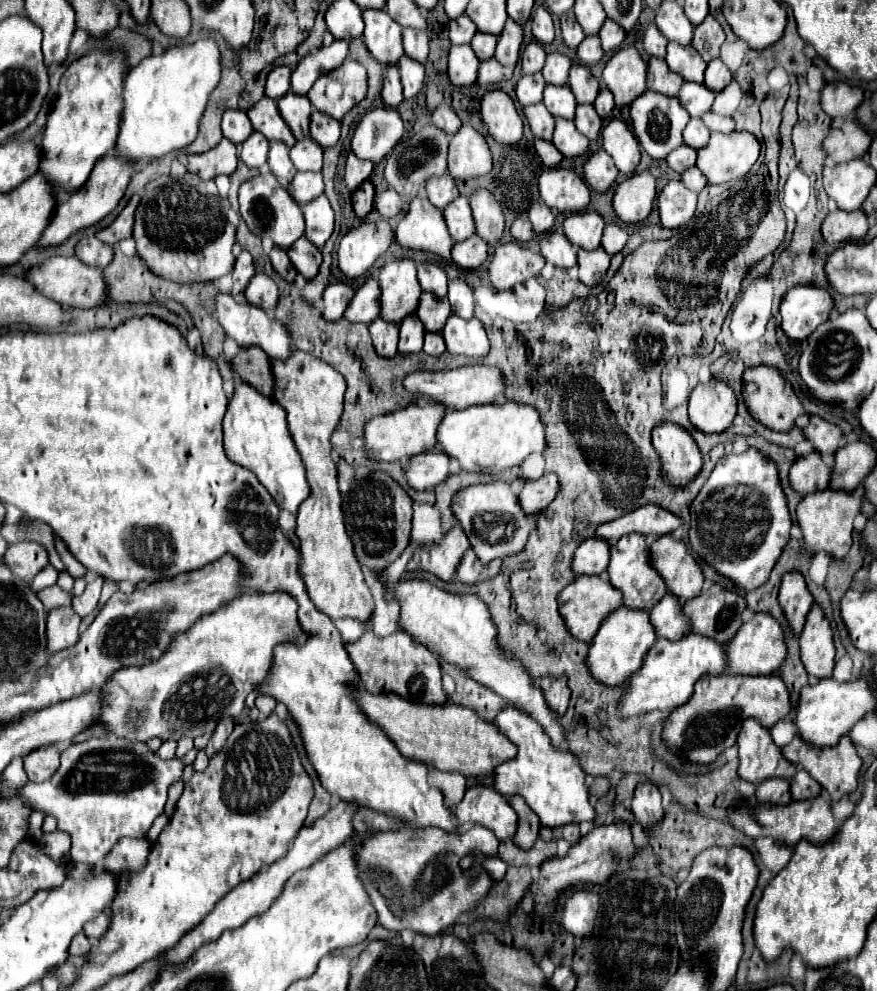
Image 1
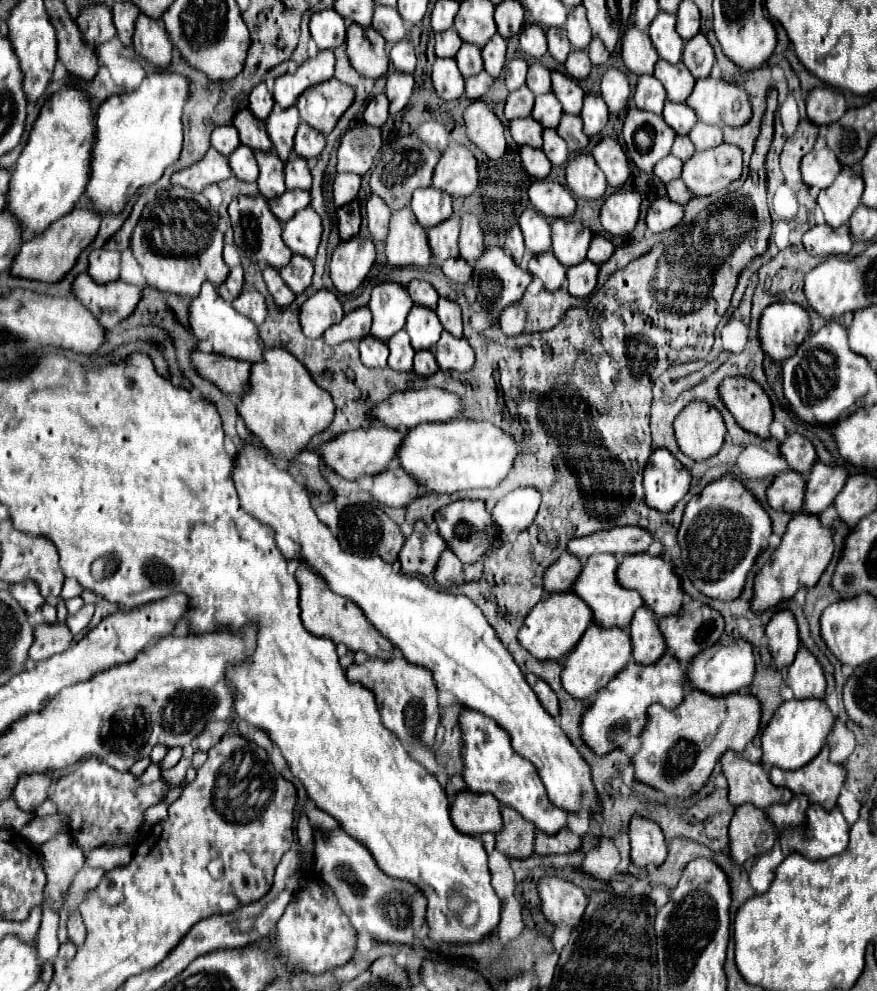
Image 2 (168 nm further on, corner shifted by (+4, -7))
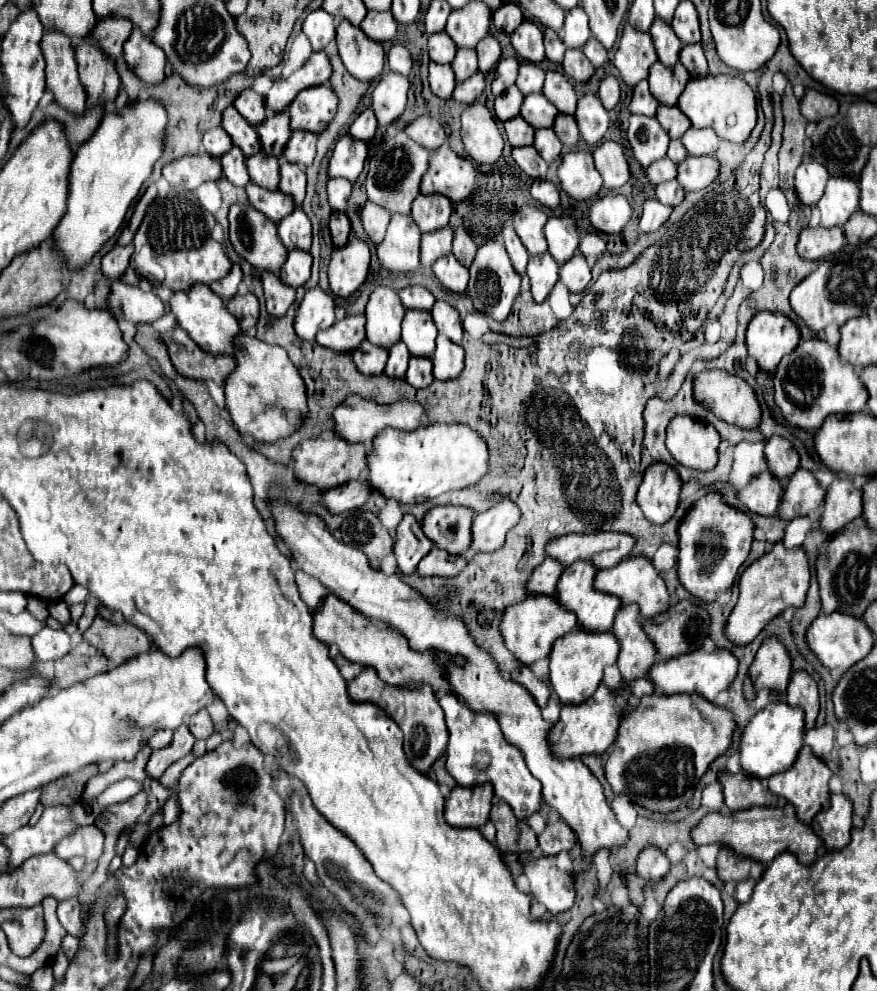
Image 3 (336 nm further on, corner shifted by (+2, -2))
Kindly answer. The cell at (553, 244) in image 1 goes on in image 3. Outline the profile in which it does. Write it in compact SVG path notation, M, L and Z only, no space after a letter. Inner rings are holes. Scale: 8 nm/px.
M544 252L540 256L530 258L526 274L530 276L532 300L536 304L542 304L558 280L558 264L554 262L554 258L550 258L548 252Z

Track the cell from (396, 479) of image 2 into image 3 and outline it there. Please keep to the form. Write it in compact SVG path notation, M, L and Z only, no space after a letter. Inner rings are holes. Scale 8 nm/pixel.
M348 480L336 488L326 490L320 504L332 514L342 514L346 510L360 508L370 496L372 494L366 494L366 486L362 486L360 480Z

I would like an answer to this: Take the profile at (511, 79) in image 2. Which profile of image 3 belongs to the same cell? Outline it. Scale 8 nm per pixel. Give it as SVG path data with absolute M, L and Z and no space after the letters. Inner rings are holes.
M504 58L496 64L494 70L494 78L492 78L492 94L498 96L502 94L502 90L506 90L506 86L514 84L514 78L518 76L518 66L520 62L516 58Z

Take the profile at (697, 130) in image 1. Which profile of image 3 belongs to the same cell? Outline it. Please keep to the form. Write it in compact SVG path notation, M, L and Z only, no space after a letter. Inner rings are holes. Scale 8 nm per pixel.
M670 140L670 146L668 146L668 158L672 160L672 162L682 162L684 158L686 158L688 154L686 154L686 148L682 146L682 142L680 140Z

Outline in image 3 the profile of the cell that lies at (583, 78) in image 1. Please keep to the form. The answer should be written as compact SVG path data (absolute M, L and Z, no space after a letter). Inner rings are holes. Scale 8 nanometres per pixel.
M546 72L544 92L542 92L562 114L574 114L576 110L576 92L572 88L572 82L560 74L560 72Z

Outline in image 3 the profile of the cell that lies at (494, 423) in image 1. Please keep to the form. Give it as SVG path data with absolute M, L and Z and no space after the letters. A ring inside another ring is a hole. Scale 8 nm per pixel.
M432 424L412 432L382 430L366 448L366 484L374 494L400 504L422 504L448 490L462 490L488 472L484 440L464 424Z

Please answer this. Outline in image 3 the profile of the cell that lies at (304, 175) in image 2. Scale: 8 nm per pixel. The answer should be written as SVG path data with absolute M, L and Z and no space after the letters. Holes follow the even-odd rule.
M290 162L280 164L280 184L278 190L284 192L294 200L296 206L302 204L306 194L306 174L300 170L300 166L294 166Z

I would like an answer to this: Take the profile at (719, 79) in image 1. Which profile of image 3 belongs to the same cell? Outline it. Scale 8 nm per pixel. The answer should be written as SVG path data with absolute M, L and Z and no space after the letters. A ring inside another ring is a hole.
M708 74L704 78L690 80L678 100L678 108L690 118L692 128L714 128L718 138L734 144L742 144L756 126L756 96L752 88L738 76Z

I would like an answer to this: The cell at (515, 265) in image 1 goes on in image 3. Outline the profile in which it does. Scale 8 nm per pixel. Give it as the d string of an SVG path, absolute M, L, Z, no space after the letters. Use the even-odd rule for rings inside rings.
M490 240L484 246L478 248L478 254L470 266L470 284L468 284L468 296L474 302L474 308L492 316L494 320L502 322L508 318L514 298L520 292L520 276L516 274L516 270L512 268L512 262L506 254L506 248L502 246L500 240ZM492 284L492 286L490 286ZM496 284L512 284L512 286L496 286Z

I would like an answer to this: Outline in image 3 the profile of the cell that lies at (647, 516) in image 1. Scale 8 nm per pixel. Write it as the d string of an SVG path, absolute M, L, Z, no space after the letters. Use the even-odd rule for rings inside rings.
M594 532L594 534L566 534L546 544L546 554L558 560L562 566L570 566L576 560L586 560L598 570L606 570L624 560L634 546L634 538L628 534Z

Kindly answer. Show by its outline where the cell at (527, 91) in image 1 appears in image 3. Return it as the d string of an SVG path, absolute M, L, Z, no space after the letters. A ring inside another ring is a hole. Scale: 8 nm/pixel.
M510 86L508 90L504 90L500 96L496 96L494 100L494 112L496 116L504 122L510 120L514 116L520 114L520 106L522 106L522 92L516 90L516 86Z

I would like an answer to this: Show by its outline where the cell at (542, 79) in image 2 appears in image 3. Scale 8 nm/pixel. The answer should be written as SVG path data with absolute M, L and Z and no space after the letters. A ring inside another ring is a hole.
M530 62L520 64L516 86L524 96L534 94L534 92L542 92L542 82L544 82L544 70L540 66L530 64Z

